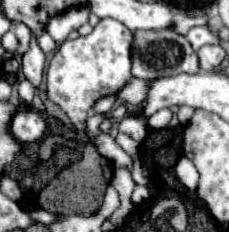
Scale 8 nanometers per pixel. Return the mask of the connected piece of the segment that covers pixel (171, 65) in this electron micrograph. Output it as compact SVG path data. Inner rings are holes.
M164 29L164 31L134 31L134 41L132 41L132 75L144 81L154 81L160 77L168 75L178 75L178 73L198 73L198 55L188 43L184 35L178 35L174 29Z

